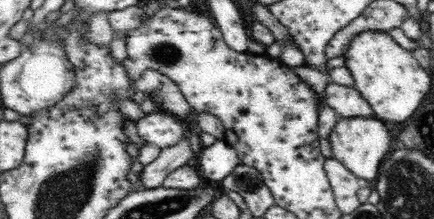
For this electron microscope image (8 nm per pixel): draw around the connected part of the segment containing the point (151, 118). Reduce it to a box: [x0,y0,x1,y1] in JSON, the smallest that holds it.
[136,111,184,148]

